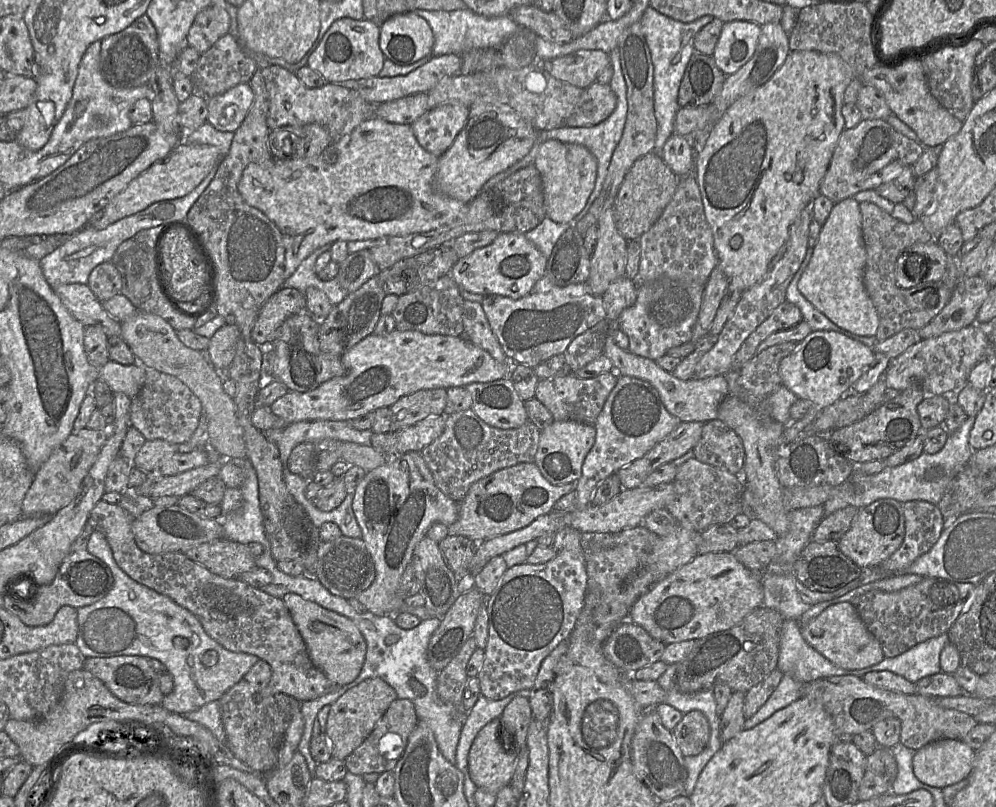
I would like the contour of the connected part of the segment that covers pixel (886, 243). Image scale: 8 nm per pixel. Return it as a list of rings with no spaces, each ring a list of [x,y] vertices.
[[[870,202],[859,203],[859,208],[866,249],[863,284],[879,317],[879,326],[875,334],[877,341],[883,342],[903,329],[920,330],[944,308],[953,290],[948,289],[942,281],[922,282],[910,289],[899,288],[895,277],[896,261],[907,247],[935,239],[924,227],[922,219],[905,223]]]

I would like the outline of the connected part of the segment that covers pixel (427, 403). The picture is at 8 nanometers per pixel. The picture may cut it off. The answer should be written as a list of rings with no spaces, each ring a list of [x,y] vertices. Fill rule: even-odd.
[[[445,388],[419,390],[399,398],[390,406],[390,432],[396,432],[421,420],[444,414],[446,403]]]

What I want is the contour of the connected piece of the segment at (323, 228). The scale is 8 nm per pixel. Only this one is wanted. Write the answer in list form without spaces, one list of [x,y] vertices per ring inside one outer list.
[[[372,116],[360,123],[350,134],[332,143],[322,154],[302,159],[273,159],[264,163],[250,163],[243,171],[238,184],[238,191],[244,201],[262,211],[280,230],[285,247],[285,278],[289,278],[301,264],[316,249],[336,241],[357,241],[378,239],[387,236],[407,236],[414,233],[424,233],[453,222],[465,213],[467,204],[442,194],[434,188],[434,178],[438,169],[439,158],[427,152],[417,141],[411,125],[387,122],[377,116]]]

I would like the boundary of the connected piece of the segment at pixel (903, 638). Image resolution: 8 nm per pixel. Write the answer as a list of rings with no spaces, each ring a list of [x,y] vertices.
[[[925,577],[917,584],[894,592],[870,591],[850,602],[868,631],[880,644],[886,658],[896,657],[915,645],[947,633],[971,603],[976,591],[972,583]]]

